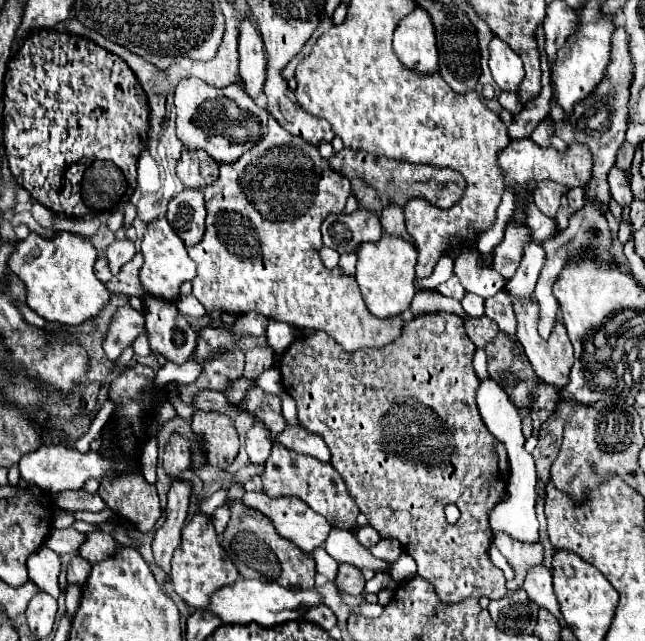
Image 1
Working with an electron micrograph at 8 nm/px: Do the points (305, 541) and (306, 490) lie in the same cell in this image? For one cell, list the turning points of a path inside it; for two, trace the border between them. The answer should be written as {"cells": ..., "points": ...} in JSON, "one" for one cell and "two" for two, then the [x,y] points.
{"cells":"two","points":[[262,491],[273,498],[298,497],[312,511],[323,515],[333,528]]}

